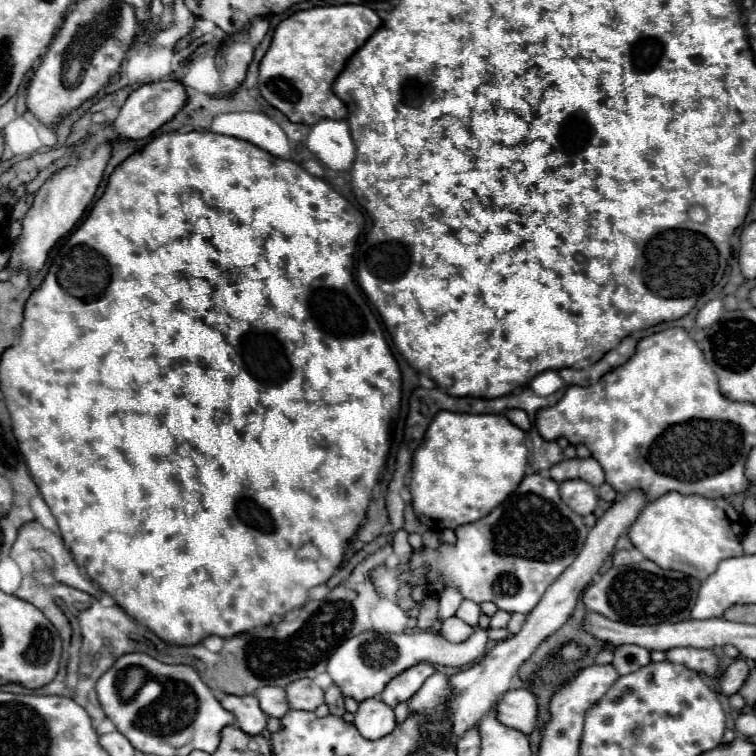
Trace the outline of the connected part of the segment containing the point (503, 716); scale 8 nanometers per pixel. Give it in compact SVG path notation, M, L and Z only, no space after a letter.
M525 688L507 690L497 702L497 718L523 734L531 734L537 728L537 698Z

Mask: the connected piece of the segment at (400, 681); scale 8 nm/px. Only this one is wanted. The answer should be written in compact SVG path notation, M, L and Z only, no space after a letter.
M415 664L413 668L407 668L405 672L401 672L401 676L395 676L385 686L381 700L391 708L395 708L401 702L407 702L431 674L435 674L433 664Z

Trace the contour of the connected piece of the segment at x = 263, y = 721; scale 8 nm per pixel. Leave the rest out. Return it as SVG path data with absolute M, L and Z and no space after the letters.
M225 696L221 700L221 706L231 714L235 714L237 726L243 732L257 736L257 734L263 734L263 730L267 730L269 716L261 712L259 700L255 696Z

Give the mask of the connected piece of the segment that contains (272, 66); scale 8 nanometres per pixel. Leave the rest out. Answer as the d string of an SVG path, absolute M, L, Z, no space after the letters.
M339 4L317 6L285 18L273 34L273 42L259 66L259 92L291 122L315 124L317 120L345 120L347 106L333 94L333 82L349 56L381 28L381 18L367 6Z

